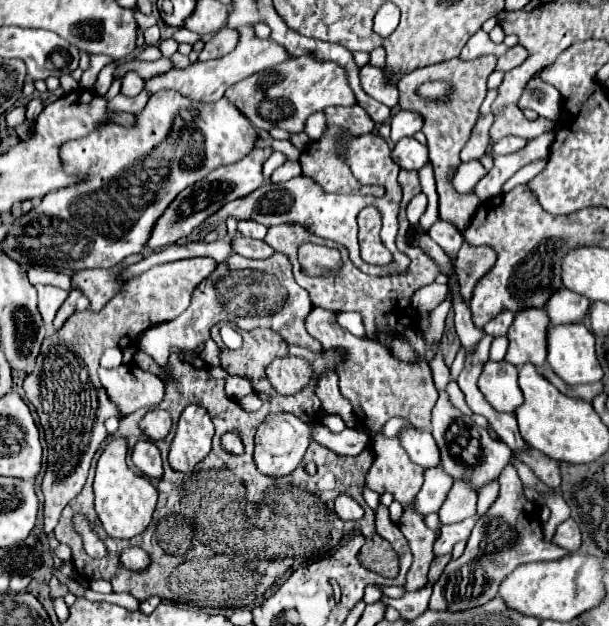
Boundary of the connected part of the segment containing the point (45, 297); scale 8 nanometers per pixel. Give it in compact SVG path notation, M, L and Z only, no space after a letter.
M36 285L36 289L38 289L38 309L42 313L42 319L46 325L52 325L56 311L66 301L70 291L52 285Z

